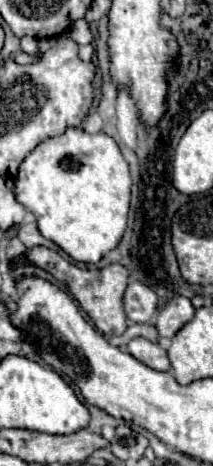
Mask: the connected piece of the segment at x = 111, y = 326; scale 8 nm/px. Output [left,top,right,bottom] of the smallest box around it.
[24,246,128,336]

